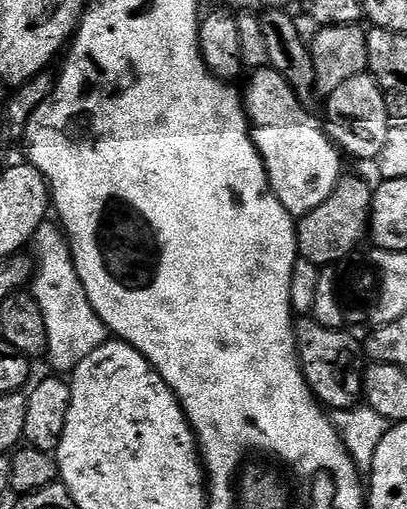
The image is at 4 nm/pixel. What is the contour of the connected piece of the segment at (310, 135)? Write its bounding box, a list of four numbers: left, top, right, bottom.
[245,68,341,220]

